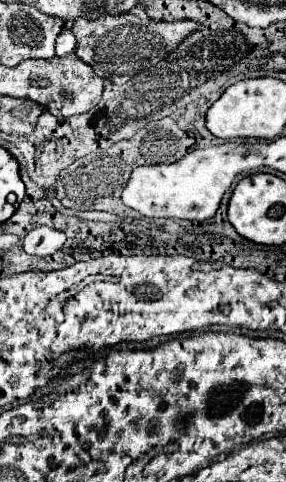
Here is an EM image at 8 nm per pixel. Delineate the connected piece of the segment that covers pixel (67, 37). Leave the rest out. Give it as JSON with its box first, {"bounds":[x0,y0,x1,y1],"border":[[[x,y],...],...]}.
{"bounds":[55,30,75,56],"border":[[[63,30],[59,36],[57,36],[57,46],[55,46],[55,52],[57,56],[67,56],[71,54],[75,48],[75,36],[71,30]]]}

